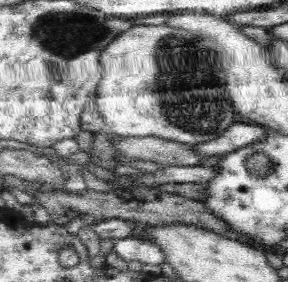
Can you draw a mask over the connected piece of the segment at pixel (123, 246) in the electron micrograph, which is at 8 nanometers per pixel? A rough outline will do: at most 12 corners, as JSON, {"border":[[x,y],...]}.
{"border":[[135,236],[118,238],[111,252],[125,262],[161,264],[161,251]]}

